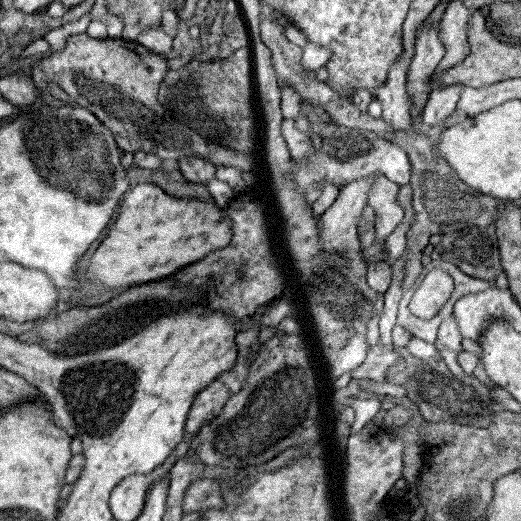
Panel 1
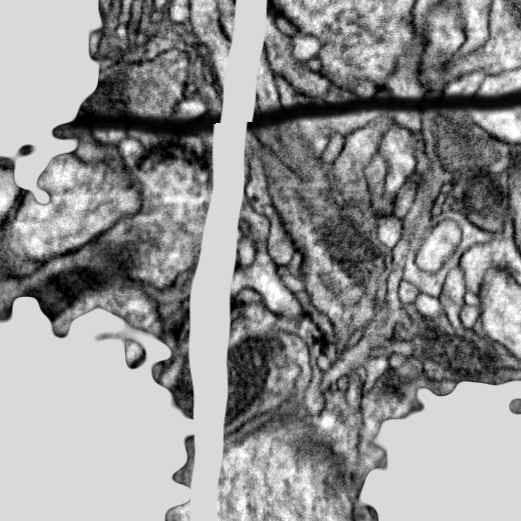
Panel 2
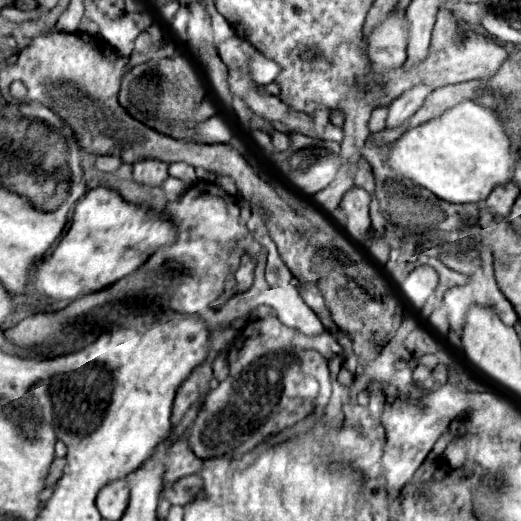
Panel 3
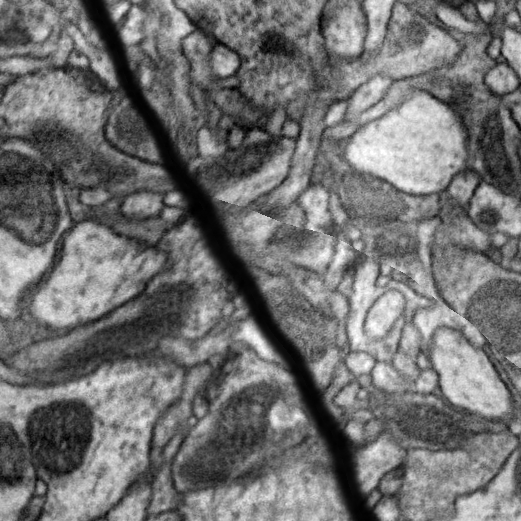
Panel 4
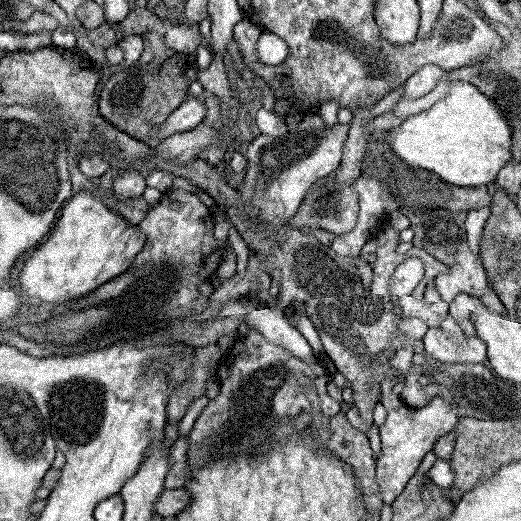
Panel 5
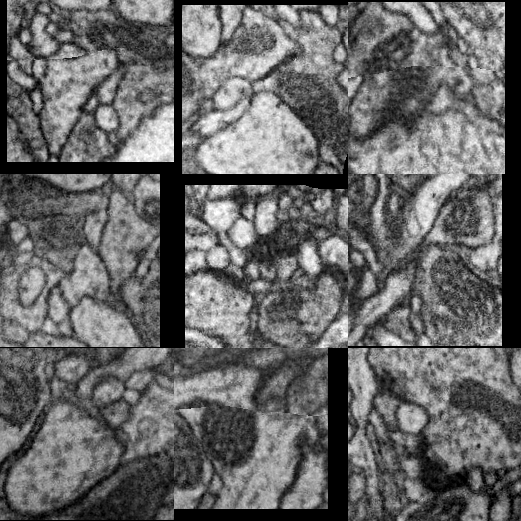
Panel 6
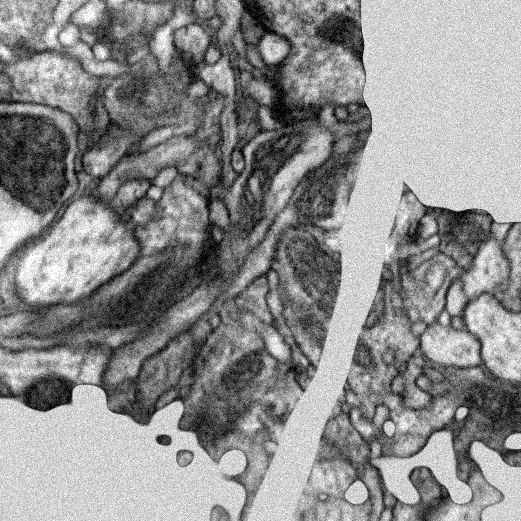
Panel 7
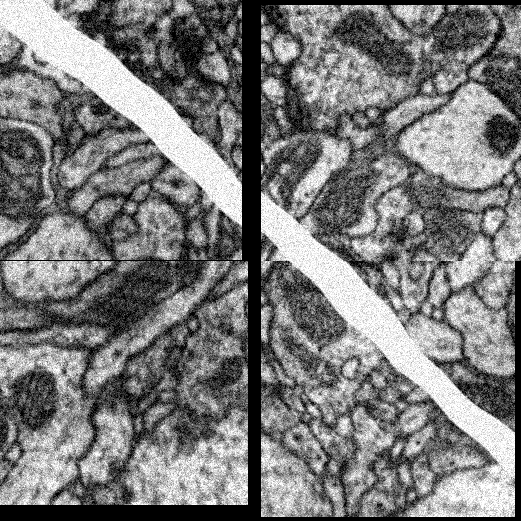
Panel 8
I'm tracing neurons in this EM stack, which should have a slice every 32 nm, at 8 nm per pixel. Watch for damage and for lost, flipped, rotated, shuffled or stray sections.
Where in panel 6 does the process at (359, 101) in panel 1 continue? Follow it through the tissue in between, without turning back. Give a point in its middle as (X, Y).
(476, 479)

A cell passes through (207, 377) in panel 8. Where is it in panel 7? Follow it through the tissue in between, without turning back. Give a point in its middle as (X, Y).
(233, 368)

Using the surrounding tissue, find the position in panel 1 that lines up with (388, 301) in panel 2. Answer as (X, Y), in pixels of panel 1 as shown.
(381, 344)

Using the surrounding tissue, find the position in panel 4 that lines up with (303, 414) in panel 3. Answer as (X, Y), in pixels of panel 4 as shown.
(291, 443)

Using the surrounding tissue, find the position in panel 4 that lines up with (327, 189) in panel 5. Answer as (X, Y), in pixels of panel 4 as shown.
(269, 205)

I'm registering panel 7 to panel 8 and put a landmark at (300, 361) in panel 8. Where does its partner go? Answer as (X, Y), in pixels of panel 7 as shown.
(317, 339)

